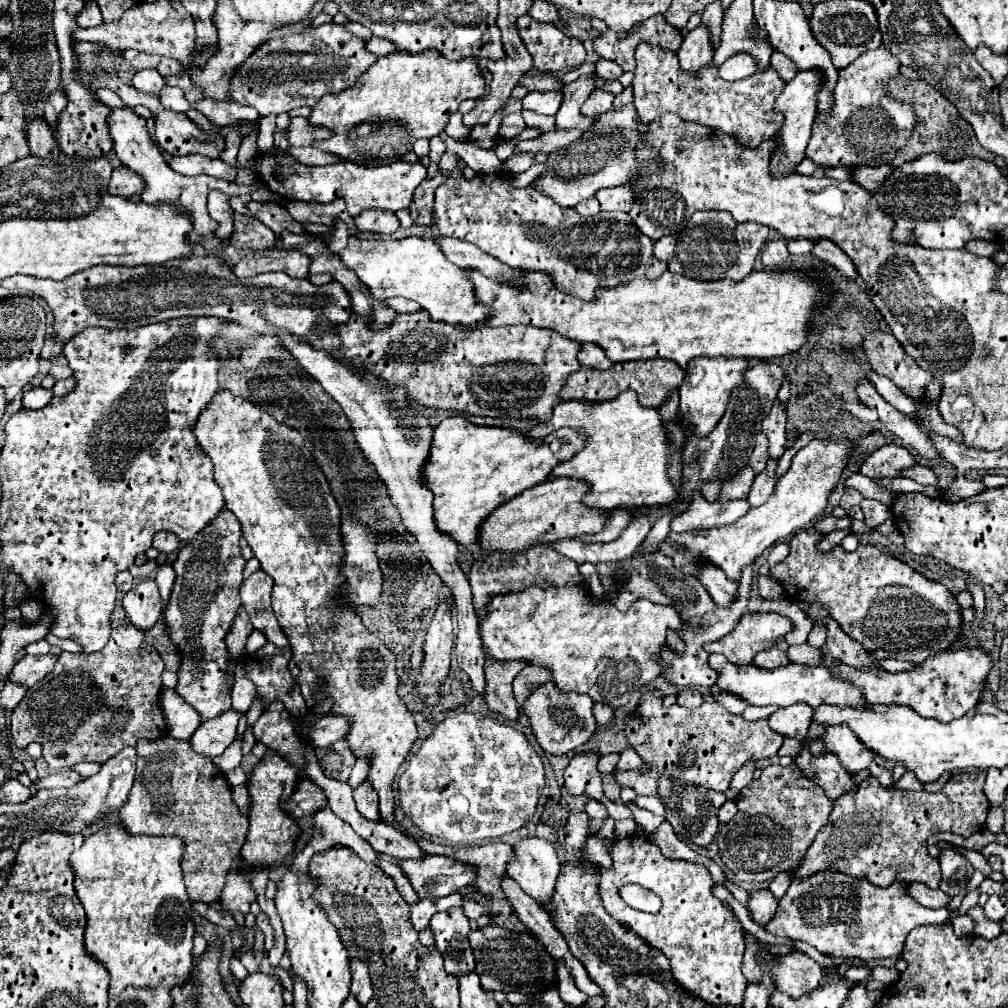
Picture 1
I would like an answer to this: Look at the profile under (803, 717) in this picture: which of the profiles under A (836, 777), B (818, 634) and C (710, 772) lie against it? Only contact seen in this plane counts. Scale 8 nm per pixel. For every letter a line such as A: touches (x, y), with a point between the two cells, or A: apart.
A: touches (807, 729)
B: apart
C: touches (774, 729)

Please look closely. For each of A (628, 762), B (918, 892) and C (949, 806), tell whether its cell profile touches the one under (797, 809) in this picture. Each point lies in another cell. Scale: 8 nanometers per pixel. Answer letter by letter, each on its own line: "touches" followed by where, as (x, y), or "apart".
A: apart
B: apart
C: touches (817, 833)

